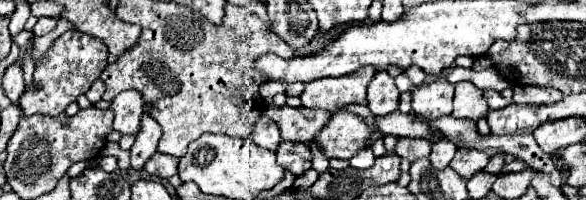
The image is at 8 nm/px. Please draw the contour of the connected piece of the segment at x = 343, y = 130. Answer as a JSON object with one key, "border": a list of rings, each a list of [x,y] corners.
{"border":[[[336,111],[326,129],[322,129],[314,141],[326,151],[326,157],[350,159],[366,147],[370,135],[372,129],[360,115],[350,111]]]}

